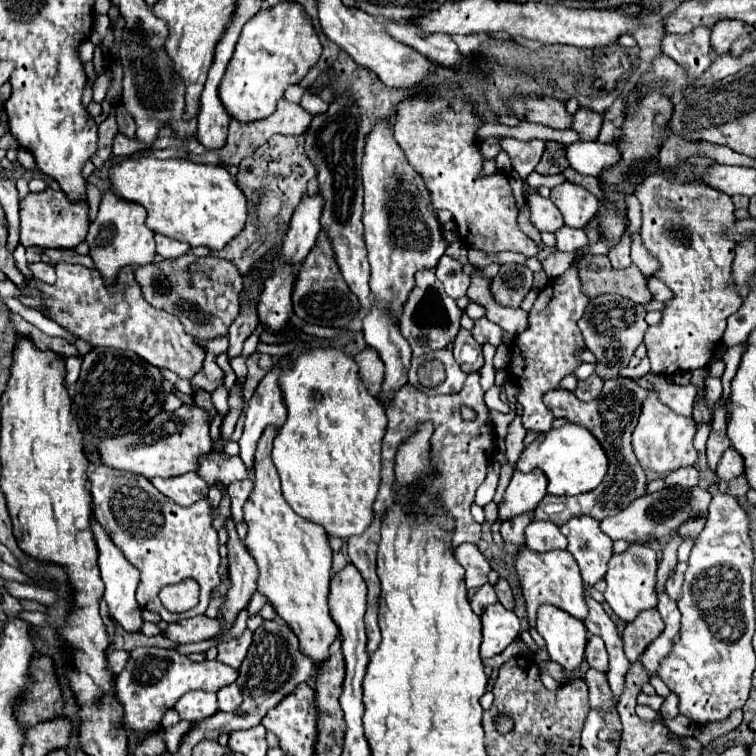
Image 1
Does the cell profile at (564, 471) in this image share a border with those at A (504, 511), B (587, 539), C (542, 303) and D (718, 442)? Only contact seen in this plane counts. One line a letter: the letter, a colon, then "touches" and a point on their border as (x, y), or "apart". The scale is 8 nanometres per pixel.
A: touches (534, 470)
B: apart
C: touches (545, 432)
D: apart

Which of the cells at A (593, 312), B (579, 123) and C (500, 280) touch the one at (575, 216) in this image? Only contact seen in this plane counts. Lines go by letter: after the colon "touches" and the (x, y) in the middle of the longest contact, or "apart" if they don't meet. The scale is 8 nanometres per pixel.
A: apart
B: apart
C: apart

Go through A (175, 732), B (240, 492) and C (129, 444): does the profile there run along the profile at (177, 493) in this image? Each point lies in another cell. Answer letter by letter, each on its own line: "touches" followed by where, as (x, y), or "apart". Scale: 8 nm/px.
A: apart
B: apart
C: touches (173, 476)

